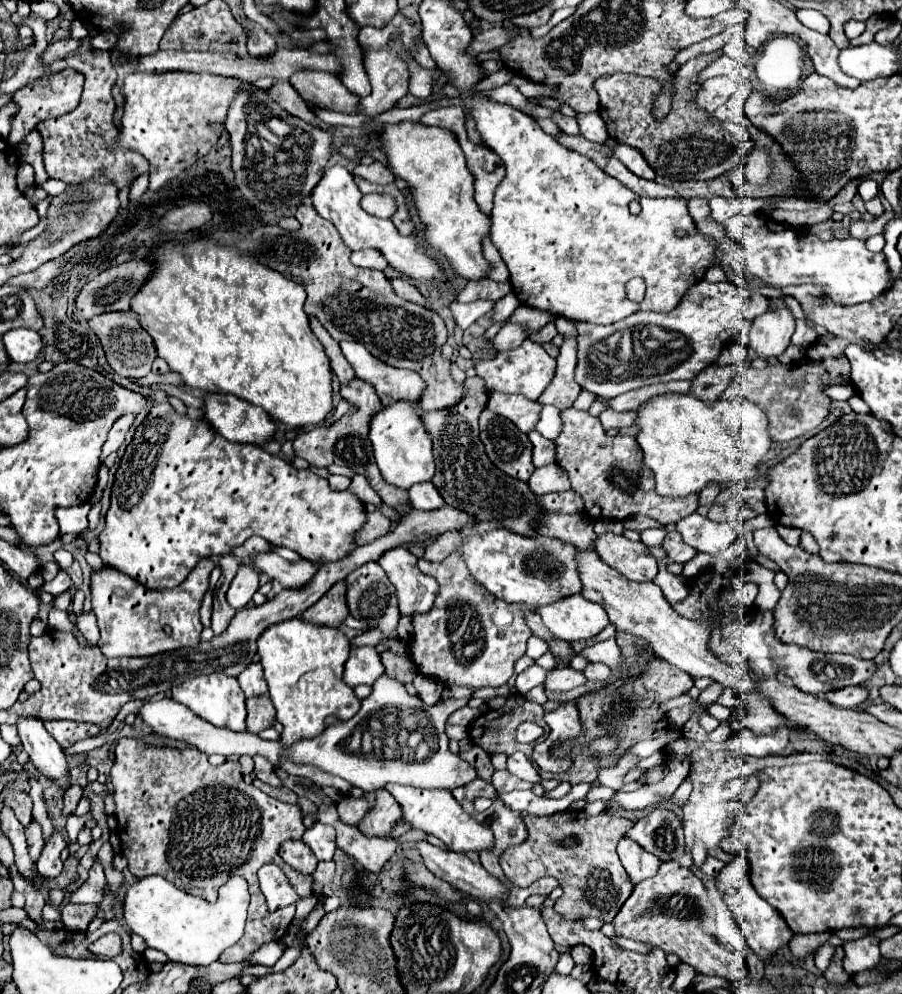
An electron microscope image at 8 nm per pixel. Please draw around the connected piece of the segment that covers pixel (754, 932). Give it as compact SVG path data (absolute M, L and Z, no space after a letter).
M736 855L734 861L728 863L716 875L716 887L722 893L728 909L734 913L740 929L744 929L744 937L748 945L756 951L756 955L760 955L762 959L768 959L774 955L774 951L778 951L780 943L788 943L792 939L792 931L788 929L780 913L774 907L770 907L762 897L758 897L758 893L750 885L750 863L746 861L744 855Z

